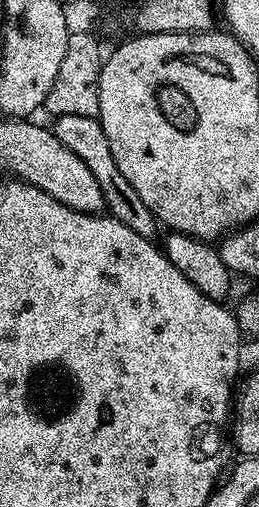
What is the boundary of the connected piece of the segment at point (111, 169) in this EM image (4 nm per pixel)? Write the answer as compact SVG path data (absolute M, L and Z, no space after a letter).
M67 114L66 116L58 115L53 122L51 130L57 135L59 142L63 142L63 146L67 146L73 153L79 154L79 158L83 158L83 162L91 170L91 174L95 174L95 178L99 178L99 190L103 190L108 215L123 222L123 226L131 226L131 230L135 230L135 234L150 238L156 237L159 222L153 217L151 210L147 210L147 206L143 202L143 198L139 198L135 186L131 186L131 182L127 182L127 178L120 172L119 166L111 154L107 134L103 134L101 121L97 117Z

